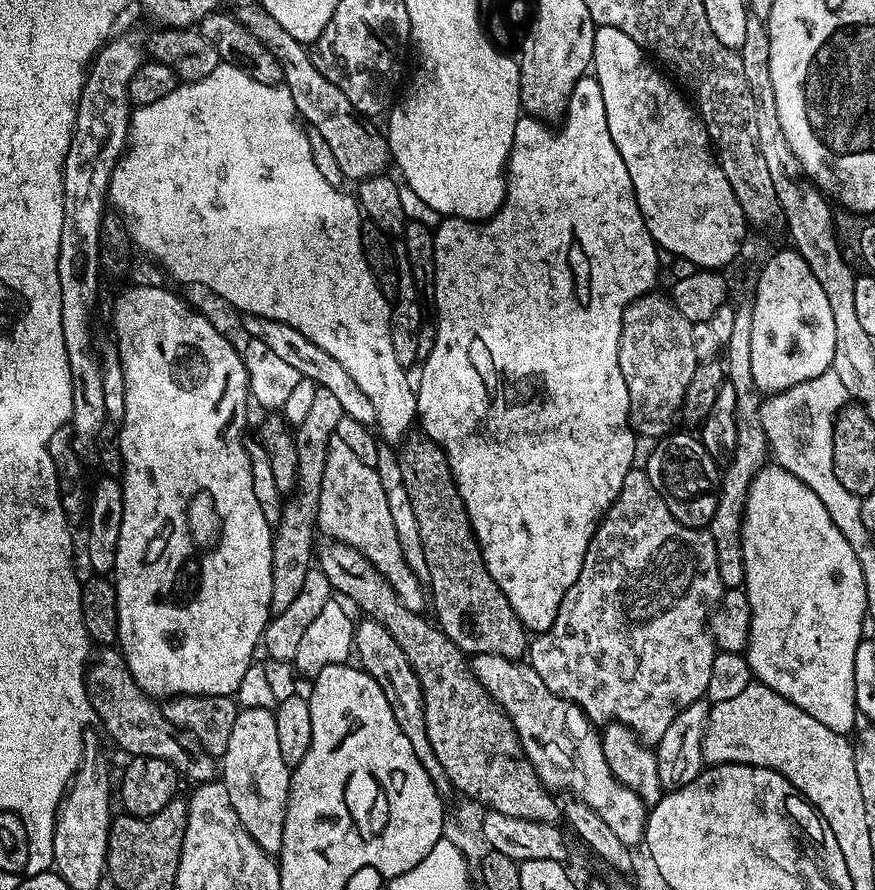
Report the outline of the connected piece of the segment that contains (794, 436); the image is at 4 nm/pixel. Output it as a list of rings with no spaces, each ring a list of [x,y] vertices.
[[[831,370],[810,378],[810,382],[798,382],[790,390],[771,393],[761,403],[760,417],[762,430],[766,430],[768,451],[771,459],[779,468],[785,468],[794,478],[806,482],[819,501],[826,508],[826,514],[842,530],[842,534],[851,537],[852,524],[859,521],[859,507],[854,506],[854,497],[834,474],[834,422],[843,404],[849,403],[850,397],[846,386],[838,379],[838,374]]]

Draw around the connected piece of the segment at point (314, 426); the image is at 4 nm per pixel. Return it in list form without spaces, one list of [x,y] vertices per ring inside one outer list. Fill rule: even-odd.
[[[317,388],[314,402],[309,410],[306,422],[295,425],[294,439],[298,446],[298,478],[296,491],[283,501],[280,520],[274,525],[272,533],[272,611],[286,610],[298,590],[302,590],[302,582],[306,582],[306,574],[314,567],[314,544],[312,548],[312,528],[317,527],[316,515],[320,509],[322,494],[322,474],[326,474],[326,458],[328,447],[334,443],[338,430],[338,422],[342,422],[344,411],[338,398],[330,394],[330,390]]]

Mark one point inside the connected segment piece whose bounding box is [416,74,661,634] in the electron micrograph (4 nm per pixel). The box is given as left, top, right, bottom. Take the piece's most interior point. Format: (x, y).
(523, 393)

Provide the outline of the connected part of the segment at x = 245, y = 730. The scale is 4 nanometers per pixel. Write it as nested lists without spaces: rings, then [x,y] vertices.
[[[240,708],[234,718],[230,743],[222,757],[222,782],[238,814],[238,822],[246,826],[246,834],[258,842],[263,852],[276,854],[282,846],[291,781],[292,768],[282,759],[278,746],[275,711],[271,708]]]

